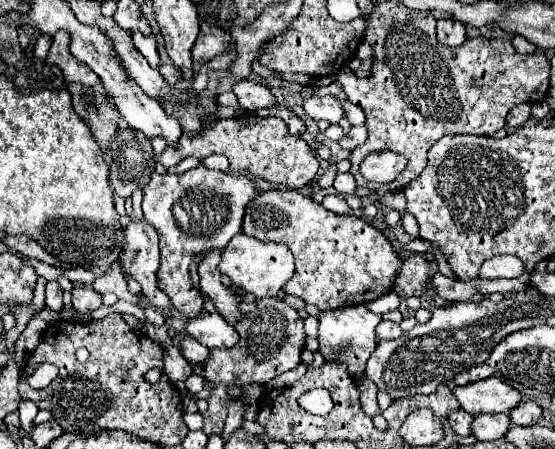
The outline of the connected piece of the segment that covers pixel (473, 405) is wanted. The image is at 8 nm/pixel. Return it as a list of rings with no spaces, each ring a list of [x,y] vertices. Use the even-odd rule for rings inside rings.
[[[488,377],[470,385],[454,387],[452,393],[460,401],[460,407],[470,415],[510,413],[510,409],[514,409],[514,405],[522,401],[522,395],[498,377]]]

